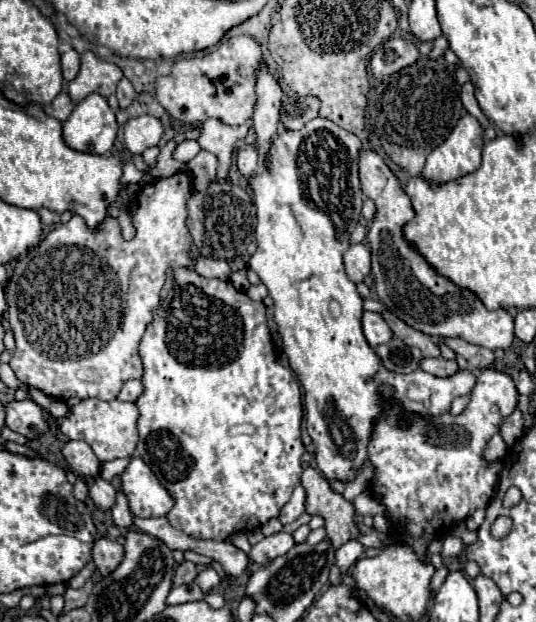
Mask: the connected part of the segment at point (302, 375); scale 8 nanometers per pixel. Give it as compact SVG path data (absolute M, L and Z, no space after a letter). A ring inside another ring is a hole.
M316 117L300 131L280 133L270 147L270 169L250 179L256 203L256 243L258 249L250 257L248 267L262 279L274 299L274 321L282 337L282 351L288 355L292 371L298 375L304 387L304 407L308 435L316 445L316 469L328 481L354 481L356 473L368 463L368 443L376 423L382 419L388 405L400 407L400 425L408 427L414 417L440 417L450 411L450 403L456 397L470 395L476 377L470 371L458 371L450 379L440 379L424 373L422 369L398 375L388 371L374 349L362 335L362 297L356 285L344 271L344 253L350 247L350 233L354 231L360 209L362 193L358 183L358 151L360 139L338 127L336 123ZM382 387L390 387L390 397L382 395Z

